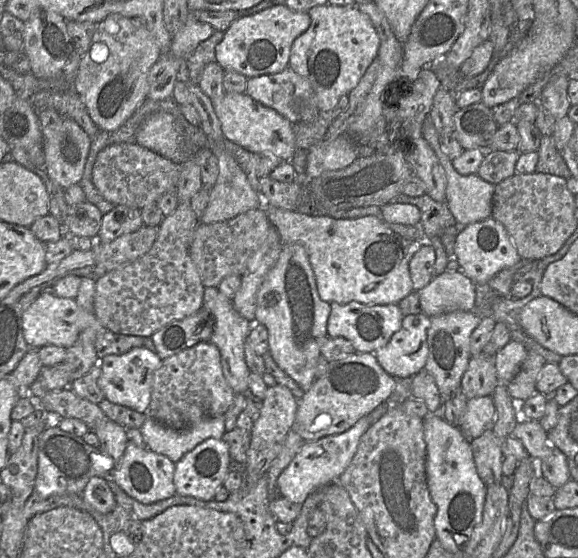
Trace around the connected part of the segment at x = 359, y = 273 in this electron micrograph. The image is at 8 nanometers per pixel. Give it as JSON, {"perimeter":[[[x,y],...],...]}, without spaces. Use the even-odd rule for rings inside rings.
{"perimeter":[[[259,190],[257,193],[259,207],[277,230],[282,245],[300,244],[305,248],[322,301],[338,304],[352,301],[366,305],[397,304],[413,292],[409,262],[427,241],[420,220],[414,226],[420,238],[406,239],[389,229],[380,217],[336,219],[309,216],[271,206]]]}

